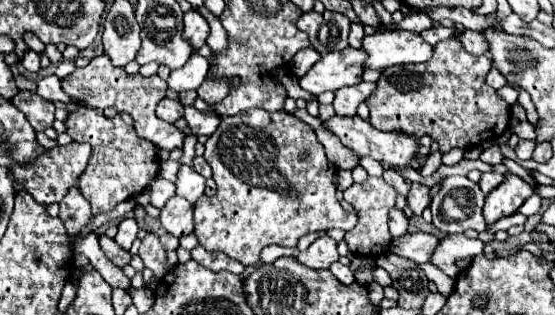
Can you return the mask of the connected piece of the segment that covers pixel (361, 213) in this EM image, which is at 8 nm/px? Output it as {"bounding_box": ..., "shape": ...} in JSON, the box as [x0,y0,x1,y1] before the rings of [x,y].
{"bounding_box":[344,177,396,259],"shape":[[[368,177],[366,183],[360,183],[360,185],[354,183],[344,193],[346,193],[346,201],[354,207],[356,215],[358,215],[356,227],[344,235],[350,251],[354,255],[362,255],[362,257],[370,257],[370,259],[384,255],[392,241],[390,231],[388,231],[388,211],[394,207],[396,191],[390,185],[386,185],[382,177]]]}

